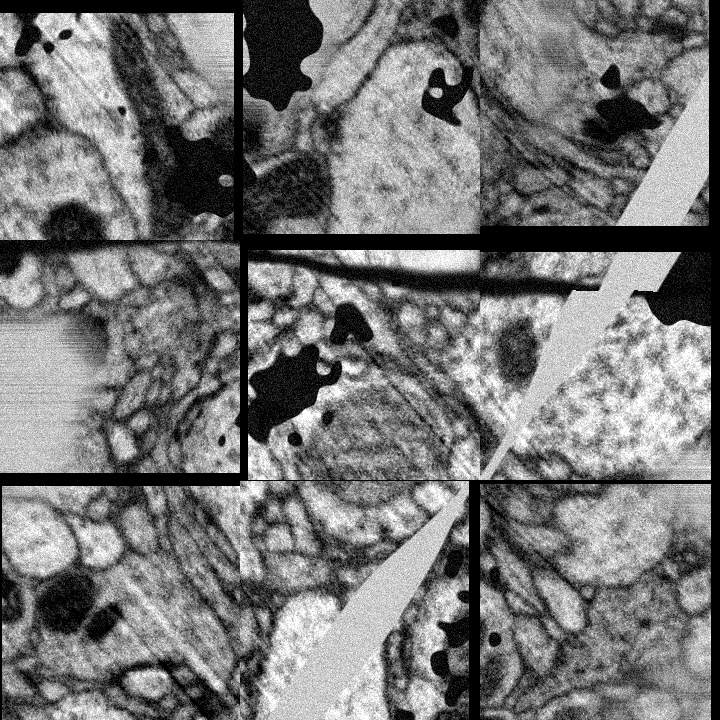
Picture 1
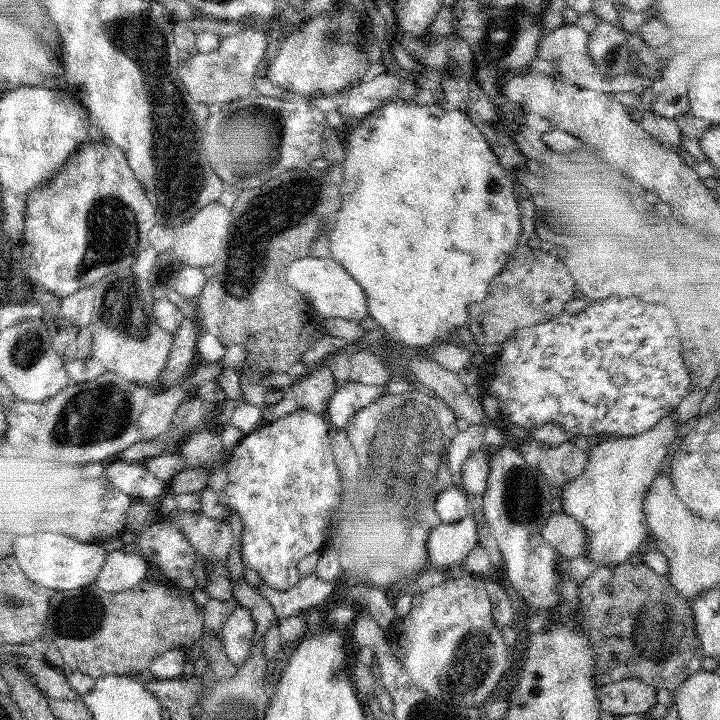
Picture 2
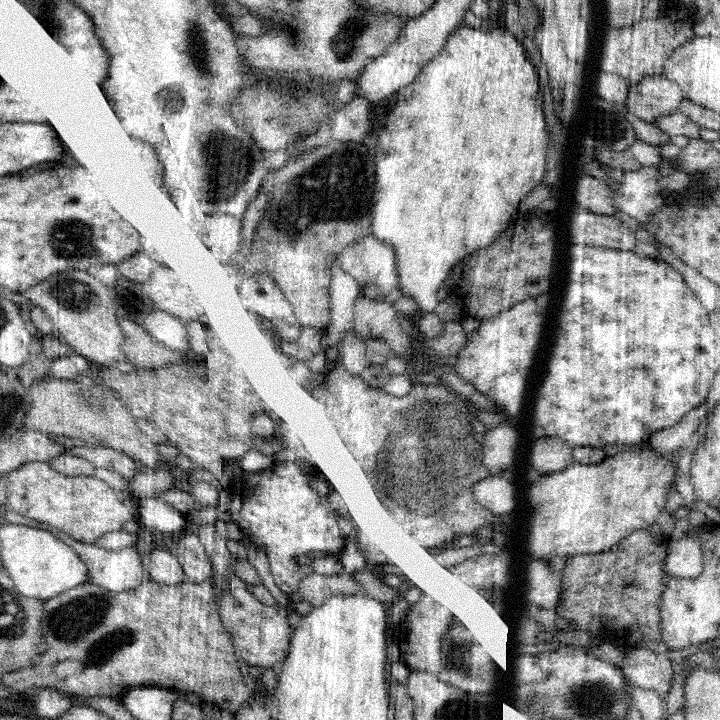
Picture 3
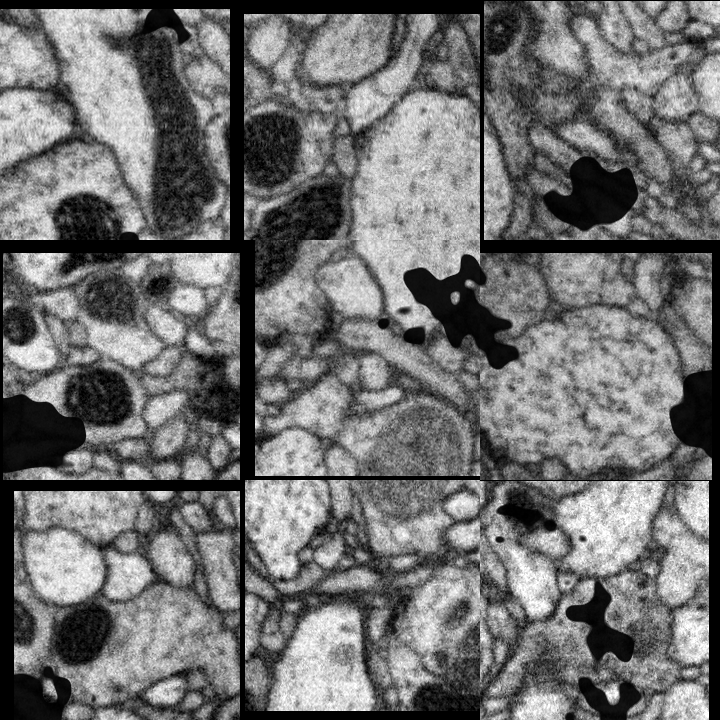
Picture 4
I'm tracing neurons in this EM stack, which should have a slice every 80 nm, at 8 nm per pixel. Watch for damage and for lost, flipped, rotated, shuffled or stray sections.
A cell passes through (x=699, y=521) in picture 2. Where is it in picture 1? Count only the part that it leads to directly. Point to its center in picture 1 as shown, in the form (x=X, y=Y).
(x=696, y=593)

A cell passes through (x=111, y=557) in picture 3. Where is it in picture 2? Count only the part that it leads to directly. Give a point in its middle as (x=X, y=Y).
(x=126, y=570)

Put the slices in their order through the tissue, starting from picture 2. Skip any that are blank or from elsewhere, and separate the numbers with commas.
2, 4, 1, 3

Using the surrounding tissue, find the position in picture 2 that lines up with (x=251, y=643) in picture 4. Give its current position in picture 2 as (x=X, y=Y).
(x=247, y=654)

